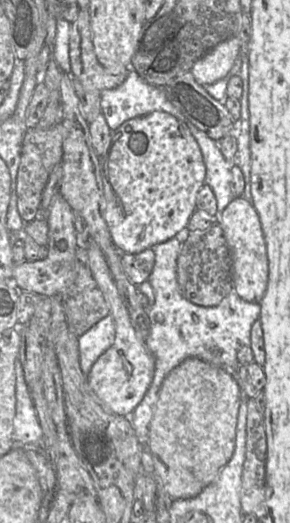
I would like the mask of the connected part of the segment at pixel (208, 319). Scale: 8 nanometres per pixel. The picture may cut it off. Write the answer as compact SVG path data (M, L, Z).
M185 233L154 246L155 264L149 276L155 302L148 312L150 331L145 342L155 359L152 382L142 401L129 416L131 424L142 442L147 442L150 424L163 381L167 375L187 358L199 358L228 372L240 385L237 359L239 349L250 347L252 324L260 317L260 304L241 299L234 291L220 304L202 307L187 300L180 292L177 282L177 259Z

